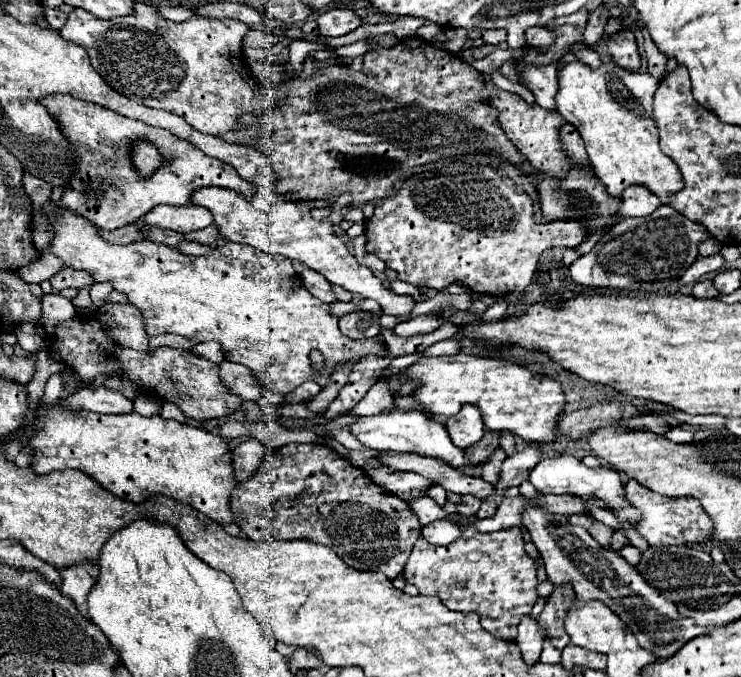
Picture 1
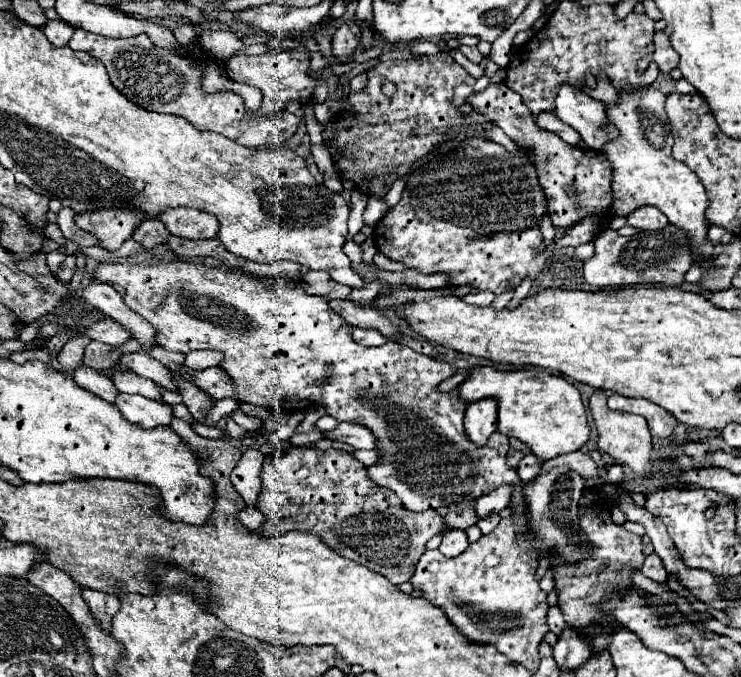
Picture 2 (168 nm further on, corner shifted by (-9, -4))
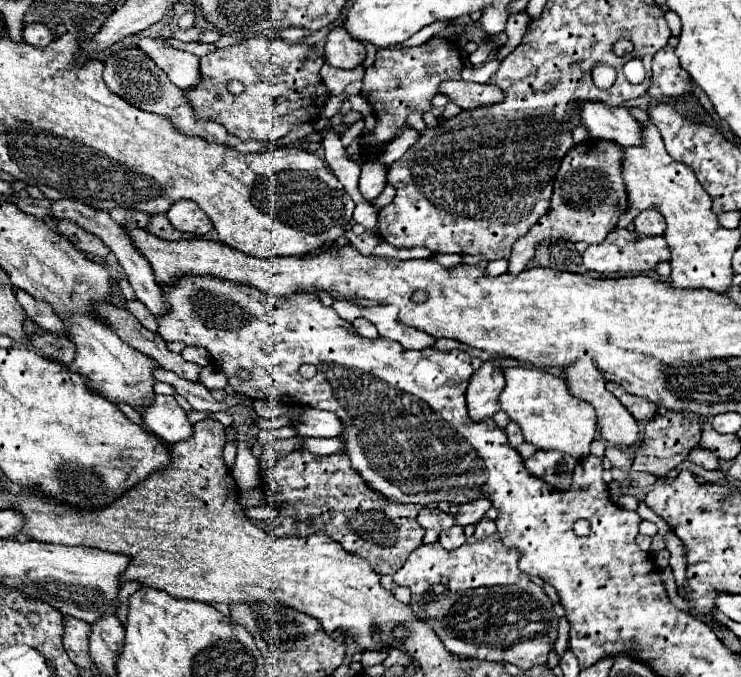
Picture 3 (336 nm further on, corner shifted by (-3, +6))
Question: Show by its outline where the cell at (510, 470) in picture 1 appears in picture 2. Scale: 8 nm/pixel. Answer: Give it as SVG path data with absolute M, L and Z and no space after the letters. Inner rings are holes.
M501 485L495 491L487 493L485 497L479 497L477 505L475 505L477 515L479 517L487 517L491 513L499 513L501 509L509 507L511 495L513 495L513 485Z

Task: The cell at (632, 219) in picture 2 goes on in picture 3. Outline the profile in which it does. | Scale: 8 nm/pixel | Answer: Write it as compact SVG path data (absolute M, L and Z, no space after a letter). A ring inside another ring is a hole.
M641 211L635 219L635 231L641 237L657 237L665 233L665 221L657 211Z

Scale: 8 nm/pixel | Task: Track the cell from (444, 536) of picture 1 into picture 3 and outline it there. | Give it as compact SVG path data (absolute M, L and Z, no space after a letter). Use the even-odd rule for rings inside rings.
M453 525L453 527L449 527L449 529L443 529L441 535L439 535L439 543L441 543L447 551L461 547L465 541L467 541L467 539L465 539L463 527L459 527L459 525Z

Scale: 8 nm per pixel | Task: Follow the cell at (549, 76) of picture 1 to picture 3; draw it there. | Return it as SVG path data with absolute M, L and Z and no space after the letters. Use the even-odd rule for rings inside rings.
M587 101L581 105L581 123L593 139L607 139L621 147L637 147L643 143L641 123L627 107Z

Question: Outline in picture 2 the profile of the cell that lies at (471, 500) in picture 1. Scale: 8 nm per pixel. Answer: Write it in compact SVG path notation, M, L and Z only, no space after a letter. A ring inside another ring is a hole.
M473 505L471 507L463 507L463 509L457 509L457 511L451 511L447 517L445 517L445 523L449 527L455 527L455 529L467 529L469 525L475 525L479 519L477 519L477 513L473 511Z

